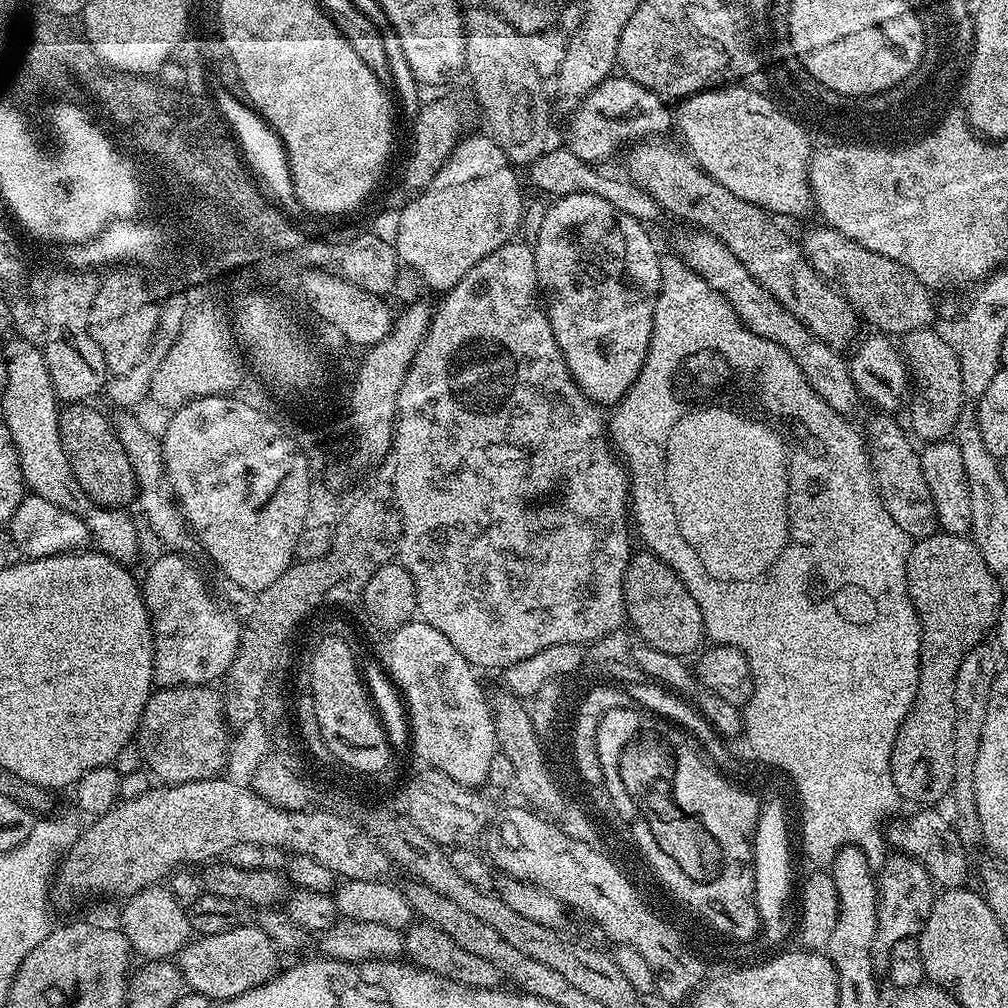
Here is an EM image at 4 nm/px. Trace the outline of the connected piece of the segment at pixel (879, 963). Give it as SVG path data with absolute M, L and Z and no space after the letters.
M892 854L883 861L876 882L878 926L872 947L872 966L877 973L887 973L888 955L896 943L902 942L902 938L919 937L920 932L924 929L924 919L928 917L932 909L934 899L932 888L934 889L932 877L928 875L924 865L913 860L912 857Z

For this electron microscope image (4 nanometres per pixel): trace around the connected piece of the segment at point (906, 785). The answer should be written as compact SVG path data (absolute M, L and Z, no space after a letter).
M937 531L934 536L927 536L921 540L915 541L909 547L908 561L906 562L906 586L912 599L912 605L916 611L916 619L920 622L920 669L918 670L918 690L914 694L912 710L906 714L902 726L896 735L896 747L894 749L894 775L896 778L896 795L901 801L909 800L912 806L936 806L939 800L949 795L952 791L954 782L954 686L957 677L958 668L962 663L968 651L982 644L983 636L995 629L1000 618L1000 602L1002 593L1000 593L1001 577L992 572L990 566L986 564L978 546L974 540L968 536L952 536L948 532Z

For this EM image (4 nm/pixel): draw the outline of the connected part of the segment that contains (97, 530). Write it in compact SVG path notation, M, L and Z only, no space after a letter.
M21 338L13 339L2 352L6 360L2 423L8 428L16 447L27 491L33 496L46 498L46 502L54 502L54 506L62 506L62 510L70 510L70 514L78 514L78 518L82 518L90 530L95 551L106 554L119 564L132 566L140 552L140 536L136 533L135 522L127 516L127 511L100 507L84 493L82 486L78 486L74 470L70 470L66 450L62 450L61 405L56 399L46 358L41 349L30 342Z

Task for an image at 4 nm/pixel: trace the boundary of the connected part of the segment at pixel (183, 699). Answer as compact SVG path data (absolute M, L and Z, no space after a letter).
M179 684L173 688L157 687L142 710L140 728L134 742L142 750L147 771L165 785L185 784L195 780L210 780L225 771L229 746L224 742L221 693L215 687Z

